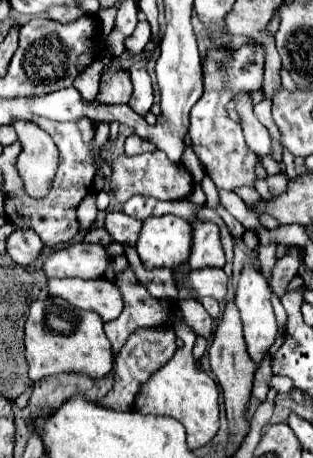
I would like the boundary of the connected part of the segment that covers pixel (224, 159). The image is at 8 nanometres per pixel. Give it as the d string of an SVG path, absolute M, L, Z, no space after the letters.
M257 42L243 44L241 48L231 50L231 54L223 54L223 50L211 48L203 58L205 92L191 110L189 138L207 174L213 178L217 188L227 192L235 192L241 186L255 188L257 182L257 174L255 174L257 156L247 148L241 134L241 126L229 118L225 106L237 94L237 90L261 90L263 64L265 64L265 48L259 46Z

